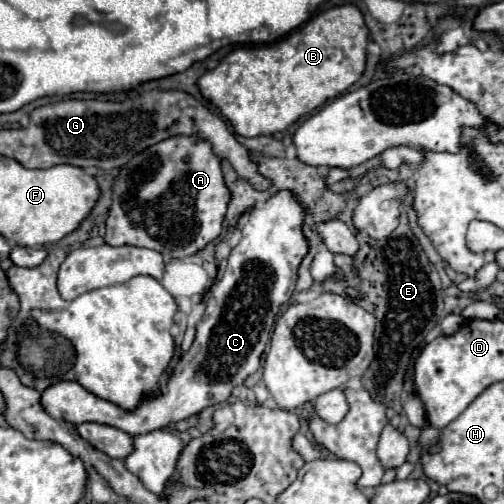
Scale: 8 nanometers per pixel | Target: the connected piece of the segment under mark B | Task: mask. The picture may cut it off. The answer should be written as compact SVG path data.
M334 7L306 21L280 41L234 49L216 69L204 73L196 85L202 97L216 105L232 123L238 135L272 135L288 129L302 115L312 113L354 85L366 67L368 41L368 29L358 7Z

